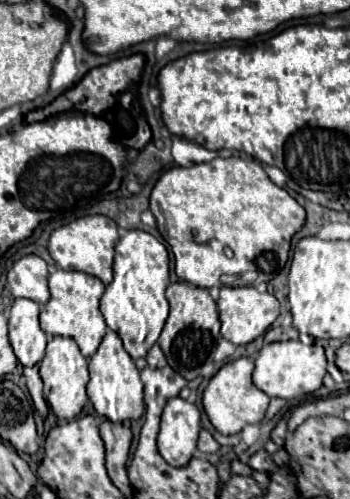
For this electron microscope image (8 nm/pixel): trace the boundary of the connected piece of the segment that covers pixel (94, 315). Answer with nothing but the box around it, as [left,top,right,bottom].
[40,269,106,357]

